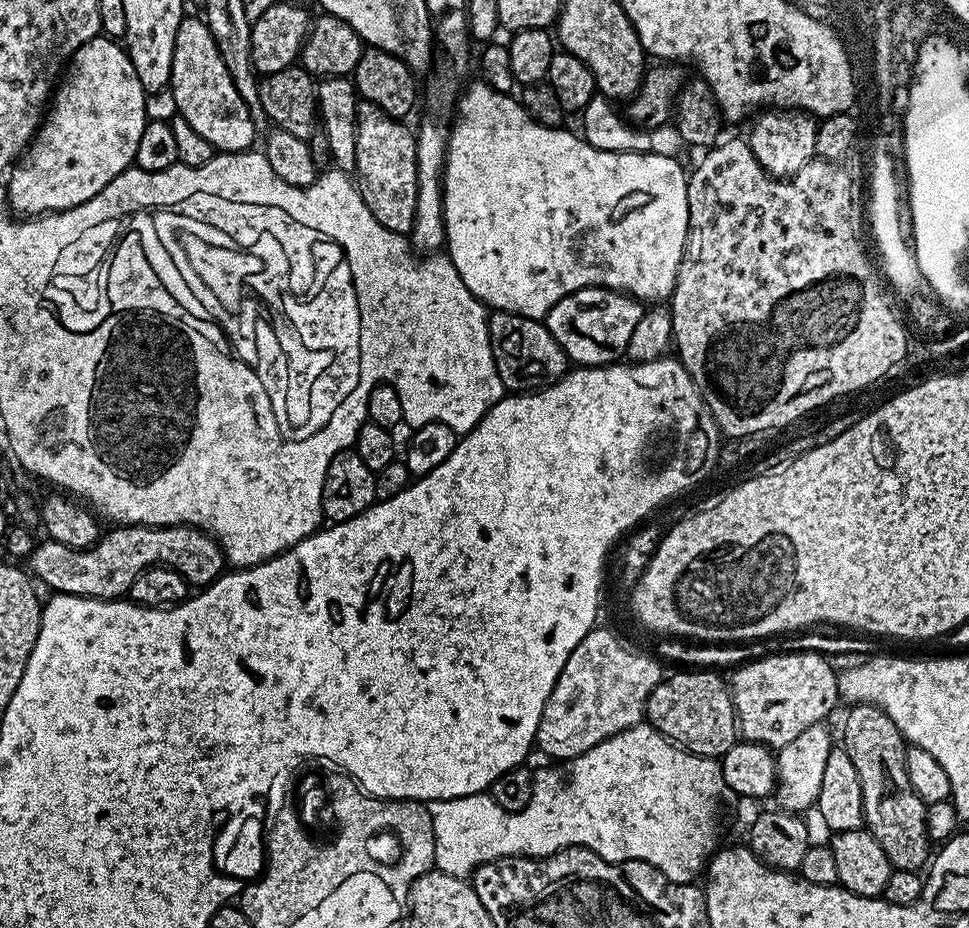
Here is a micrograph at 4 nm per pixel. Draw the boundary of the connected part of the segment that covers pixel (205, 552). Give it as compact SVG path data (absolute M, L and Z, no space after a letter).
M126 524L113 529L113 532L105 531L96 543L82 549L45 539L37 543L28 557L27 567L31 575L46 582L53 593L65 592L95 600L127 597L134 578L138 578L142 570L153 568L156 564L173 568L196 590L208 587L226 571L224 552L216 539L201 528L193 528L191 524L167 524L161 528L149 524Z

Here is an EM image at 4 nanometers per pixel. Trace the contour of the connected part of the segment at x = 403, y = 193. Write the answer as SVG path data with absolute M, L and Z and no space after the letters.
M367 102L356 105L356 170L354 183L362 194L362 202L370 206L370 214L386 226L401 234L411 233L414 226L414 214L418 206L418 150L416 149L416 132L408 129L403 119L386 114L378 106Z

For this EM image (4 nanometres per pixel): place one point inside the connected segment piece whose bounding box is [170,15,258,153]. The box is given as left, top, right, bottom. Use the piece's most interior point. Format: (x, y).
(202, 93)

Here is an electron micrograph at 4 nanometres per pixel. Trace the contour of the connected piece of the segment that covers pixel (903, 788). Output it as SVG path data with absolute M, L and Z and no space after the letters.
M853 704L847 709L848 717L844 720L844 740L842 746L858 770L858 782L862 786L862 806L866 831L886 850L886 858L893 868L905 868L911 872L923 869L929 863L928 826L926 823L926 805L922 798L910 786L910 774L906 774L906 741L898 726L878 706L873 704Z

